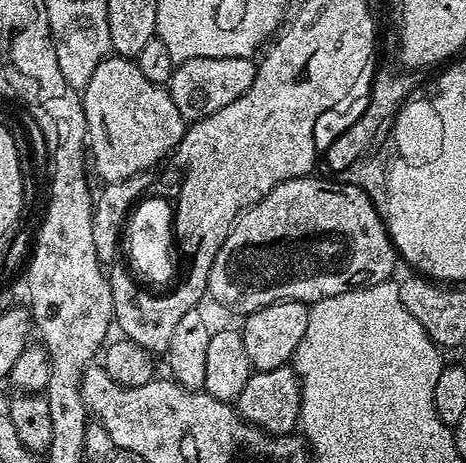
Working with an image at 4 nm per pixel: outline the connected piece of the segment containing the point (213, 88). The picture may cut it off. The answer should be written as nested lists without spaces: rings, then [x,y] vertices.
[[[197,58],[179,62],[168,83],[172,104],[180,108],[180,116],[187,123],[199,122],[204,116],[212,116],[212,112],[220,112],[232,100],[240,100],[252,88],[257,71],[254,58]]]

